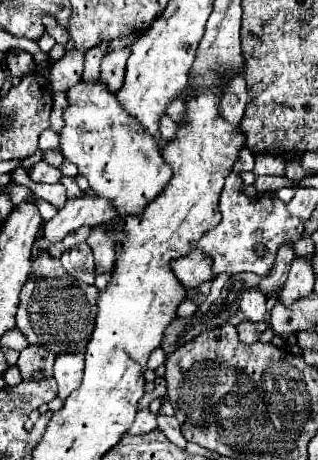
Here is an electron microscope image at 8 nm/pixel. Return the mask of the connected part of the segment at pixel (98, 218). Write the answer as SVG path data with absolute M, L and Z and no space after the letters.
M85 193L79 199L71 199L65 203L63 209L59 209L59 213L51 221L45 223L43 237L37 239L33 247L33 259L37 257L37 249L49 249L53 243L61 241L67 233L83 225L93 227L99 223L109 223L117 217L119 215L115 215L115 207L111 207L107 199L99 199L97 195Z

